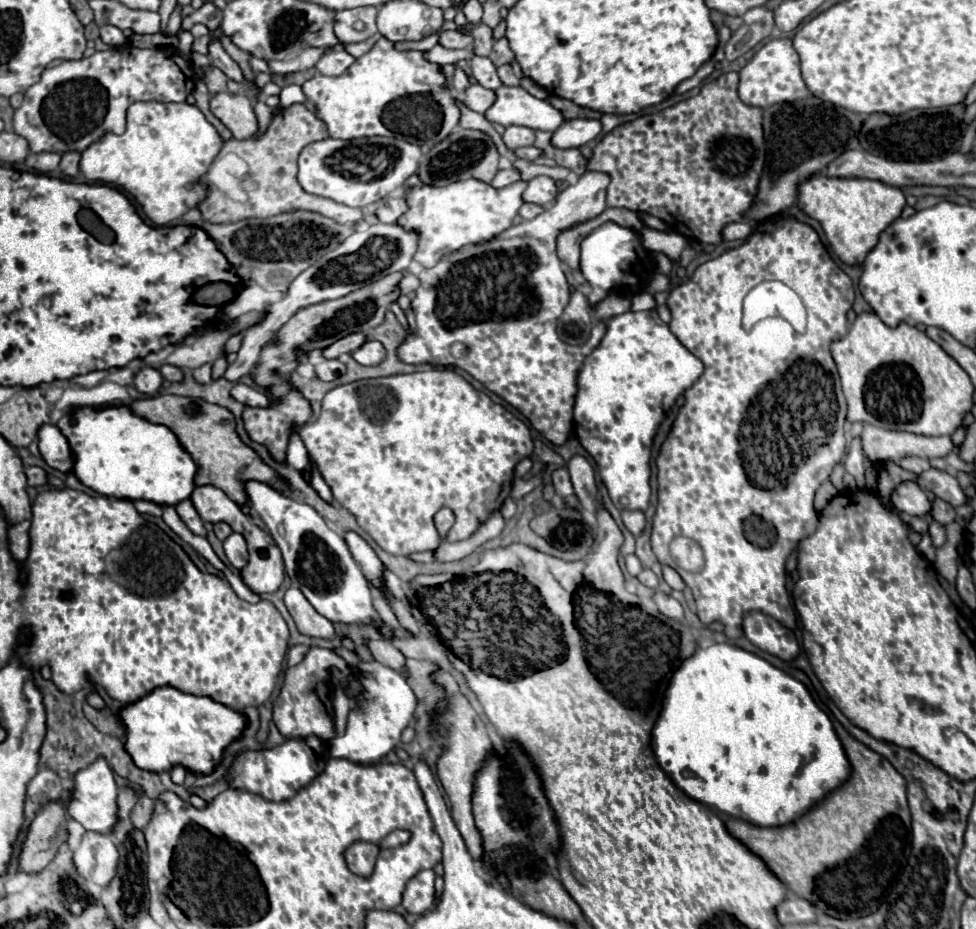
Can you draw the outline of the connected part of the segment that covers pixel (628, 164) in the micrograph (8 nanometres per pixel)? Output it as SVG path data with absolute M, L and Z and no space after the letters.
M728 72L722 74L720 78L708 82L702 86L702 90L692 96L686 98L662 112L656 114L644 114L638 116L636 120L624 122L620 126L616 126L612 132L604 134L592 148L592 156L586 160L586 170L596 170L596 172L606 172L610 176L610 186L608 186L608 206L614 208L626 208L626 210L634 210L634 212L644 212L644 214L652 214L656 218L660 218L668 228L672 228L674 232L696 240L700 244L720 244L722 242L722 228L730 222L740 222L742 214L752 206L754 196L756 196L756 188L758 188L758 178L764 166L764 134L762 134L762 110L760 108L752 108L748 104L744 104L738 98L738 74L736 72Z

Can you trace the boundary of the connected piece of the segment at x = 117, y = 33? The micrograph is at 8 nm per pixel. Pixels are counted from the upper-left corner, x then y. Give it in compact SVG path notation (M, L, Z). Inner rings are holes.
M102 26L100 28L100 38L106 44L112 44L112 46L122 46L126 42L124 32L120 28L116 28L116 26Z

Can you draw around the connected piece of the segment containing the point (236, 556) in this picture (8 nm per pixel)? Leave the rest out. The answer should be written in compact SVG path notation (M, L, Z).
M232 532L226 540L224 540L224 552L230 560L230 564L234 568L242 568L248 560L248 552L246 552L246 540L242 534Z

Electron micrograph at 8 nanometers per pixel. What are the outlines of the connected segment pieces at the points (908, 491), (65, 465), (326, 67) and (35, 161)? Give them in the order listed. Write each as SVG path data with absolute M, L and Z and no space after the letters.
M902 482L892 494L890 494L892 504L896 506L896 510L908 514L908 516L924 516L926 512L930 512L932 504L926 498L924 490L916 484L916 482Z
M44 424L38 430L38 448L40 448L40 454L48 466L52 466L60 472L66 472L66 474L74 470L76 458L70 450L68 438L60 432L58 426Z
M328 50L316 64L316 70L324 76L340 76L352 62L354 56L350 56L346 50Z
M42 152L42 154L28 154L26 158L26 164L30 168L34 168L36 172L40 174L48 174L48 172L54 172L60 164L60 154L48 154L48 152Z

